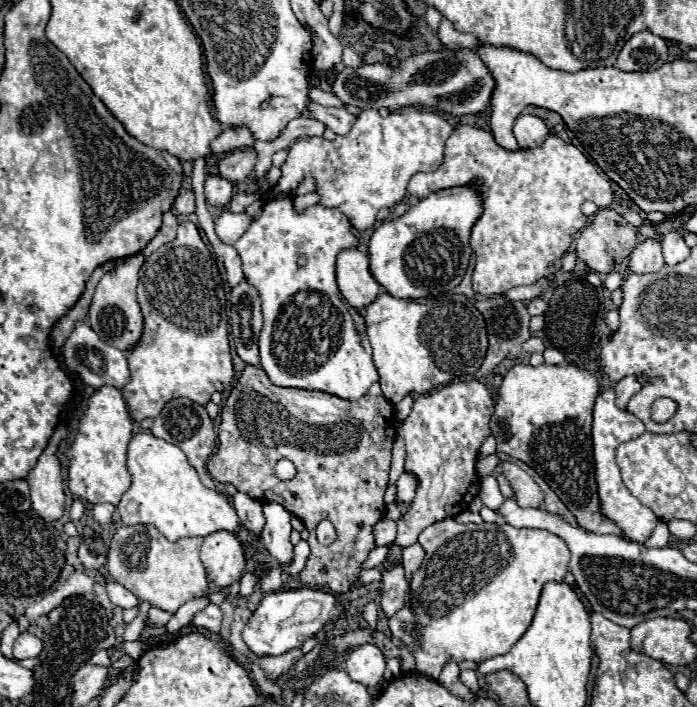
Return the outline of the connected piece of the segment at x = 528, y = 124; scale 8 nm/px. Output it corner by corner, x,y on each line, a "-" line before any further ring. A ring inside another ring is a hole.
519,116
513,124
513,134
521,148
535,148
549,136
549,128
537,116

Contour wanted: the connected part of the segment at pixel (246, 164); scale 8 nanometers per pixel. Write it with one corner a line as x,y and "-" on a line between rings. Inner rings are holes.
243,148
243,150
235,150
225,154
219,160
219,172
223,178
231,180
231,182
241,182
245,180
253,168
255,168
255,150
251,148

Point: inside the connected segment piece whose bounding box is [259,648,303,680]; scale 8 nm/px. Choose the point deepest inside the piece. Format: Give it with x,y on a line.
274,666

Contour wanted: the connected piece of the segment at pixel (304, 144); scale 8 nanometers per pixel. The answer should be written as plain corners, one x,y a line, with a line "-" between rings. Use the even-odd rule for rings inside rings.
405,106
385,118
377,110
363,110
345,136
335,140
315,136
293,142
281,166
283,176
279,184
265,198
291,198
305,178
313,178
321,206
343,212
359,232
369,230
381,208
391,208
405,198
413,174
431,172
443,164
443,150
451,132
453,126
431,110

